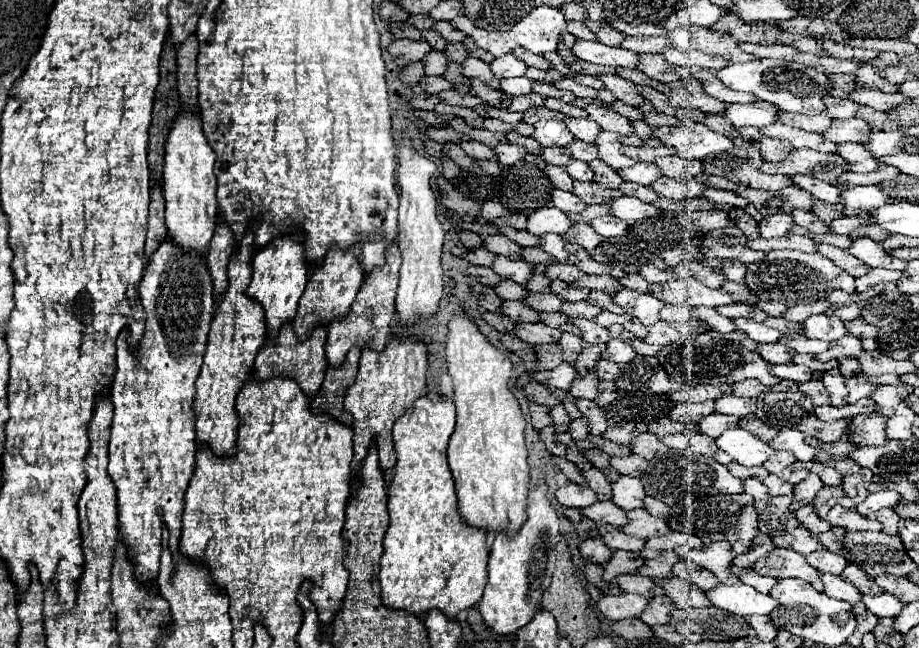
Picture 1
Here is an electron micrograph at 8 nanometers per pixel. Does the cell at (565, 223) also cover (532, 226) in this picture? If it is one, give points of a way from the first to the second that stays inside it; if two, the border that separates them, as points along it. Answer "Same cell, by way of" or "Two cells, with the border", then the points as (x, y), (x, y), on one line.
Same cell, by way of (548, 222)

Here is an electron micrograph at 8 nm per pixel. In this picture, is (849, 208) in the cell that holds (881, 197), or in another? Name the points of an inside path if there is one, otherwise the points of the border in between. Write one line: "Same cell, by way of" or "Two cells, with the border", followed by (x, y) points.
Same cell, by way of (864, 197)

